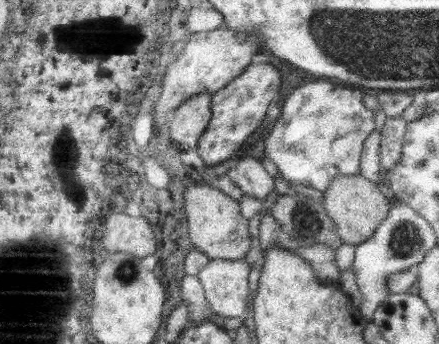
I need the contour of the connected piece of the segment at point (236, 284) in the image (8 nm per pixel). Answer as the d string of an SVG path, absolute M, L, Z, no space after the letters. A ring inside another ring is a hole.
M209 260L196 275L207 301L221 317L244 317L250 267L243 260Z

